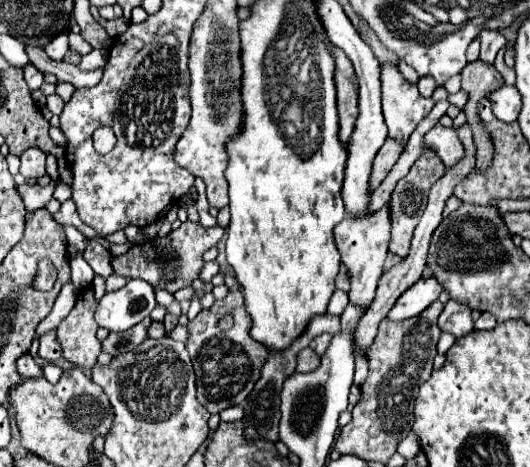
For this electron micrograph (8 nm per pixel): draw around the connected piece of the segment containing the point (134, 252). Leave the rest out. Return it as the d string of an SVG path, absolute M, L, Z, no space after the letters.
M185 222L177 230L173 230L167 238L155 238L143 246L135 244L127 254L113 258L113 268L117 276L123 278L141 278L149 282L153 288L165 288L169 292L177 292L185 286L191 286L195 278L199 278L199 272L203 268L203 254L217 246L217 242L223 238L225 230L221 226L203 228L201 224Z

